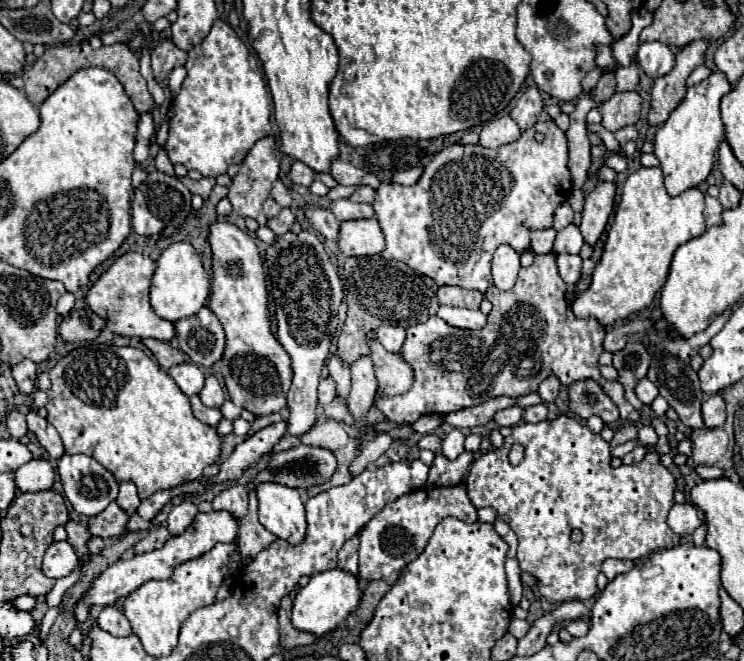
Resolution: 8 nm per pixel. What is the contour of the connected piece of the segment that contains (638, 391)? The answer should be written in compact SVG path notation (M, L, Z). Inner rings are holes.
M647 377L638 382L634 391L639 400L645 405L650 405L659 395L658 388Z

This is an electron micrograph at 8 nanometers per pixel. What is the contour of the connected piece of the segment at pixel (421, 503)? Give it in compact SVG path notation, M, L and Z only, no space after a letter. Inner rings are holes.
M432 486L418 488L410 494L400 496L390 506L384 506L362 530L360 534L360 578L362 580L384 580L394 584L400 572L422 554L434 528L444 518L458 518L462 522L476 520L476 506L470 502L466 494L466 486Z

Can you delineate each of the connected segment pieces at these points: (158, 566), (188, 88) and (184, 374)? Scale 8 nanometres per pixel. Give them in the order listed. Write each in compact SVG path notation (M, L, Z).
M208 512L208 514L198 514L196 520L180 534L180 536L172 536L160 550L152 550L146 552L142 556L134 556L130 560L118 560L112 566L108 566L108 570L104 570L92 584L90 592L78 602L76 606L76 620L78 622L86 622L88 620L88 612L92 606L100 604L100 606L108 606L114 604L118 598L128 596L130 592L134 592L136 588L140 588L144 582L148 580L166 580L172 576L174 568L180 566L182 562L194 560L202 554L206 554L208 550L212 550L218 542L232 542L238 534L238 520L230 514L230 512Z
M216 20L204 42L188 52L188 62L184 68L188 70L188 74L182 84L180 96L176 98L176 114L170 122L166 154L172 164L182 164L188 170L198 170L202 176L216 178L220 174L226 174L230 164L240 164L254 142L272 132L270 94L266 88L266 80L260 72L254 52L222 20Z
M182 362L178 366L172 366L168 374L174 378L174 382L186 396L198 394L204 386L204 372L200 366L194 366L192 362Z

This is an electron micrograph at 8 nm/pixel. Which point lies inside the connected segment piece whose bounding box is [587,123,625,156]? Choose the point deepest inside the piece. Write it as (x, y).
(611, 143)

